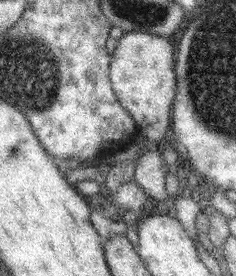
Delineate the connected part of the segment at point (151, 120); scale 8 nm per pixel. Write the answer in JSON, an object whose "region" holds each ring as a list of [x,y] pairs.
{"region":[[[123,32],[112,57],[113,90],[121,104],[133,114],[139,136],[145,138],[148,144],[164,145],[163,137],[168,135],[177,93],[175,45],[167,37],[153,32]]]}

